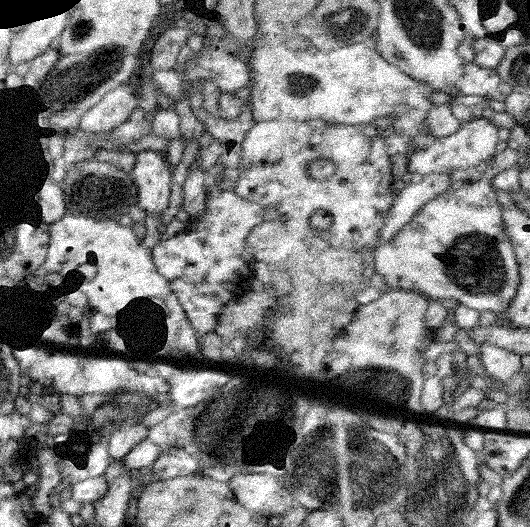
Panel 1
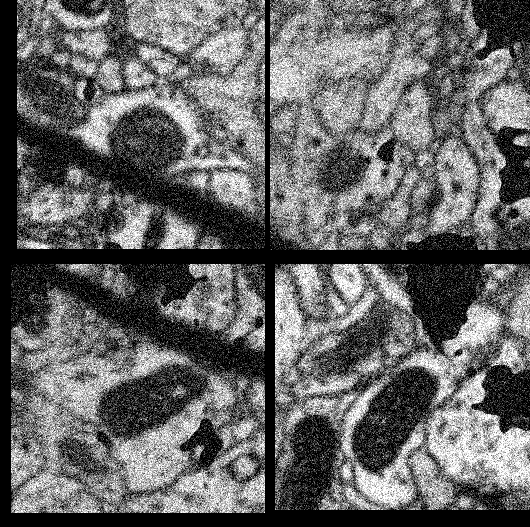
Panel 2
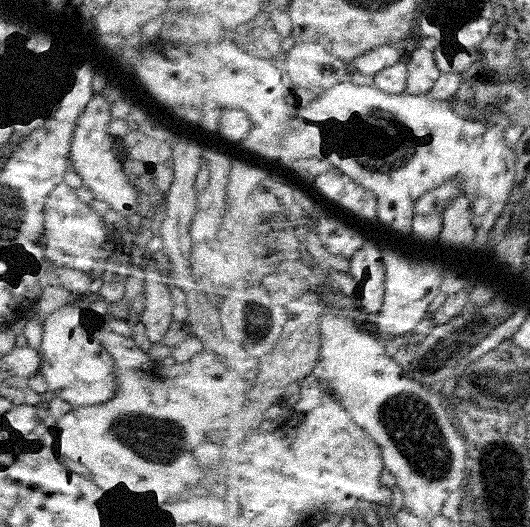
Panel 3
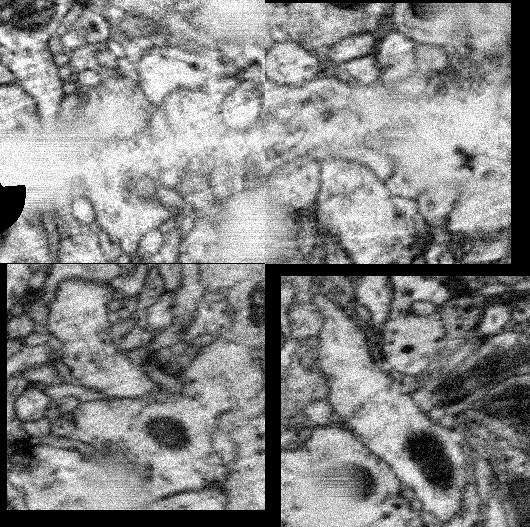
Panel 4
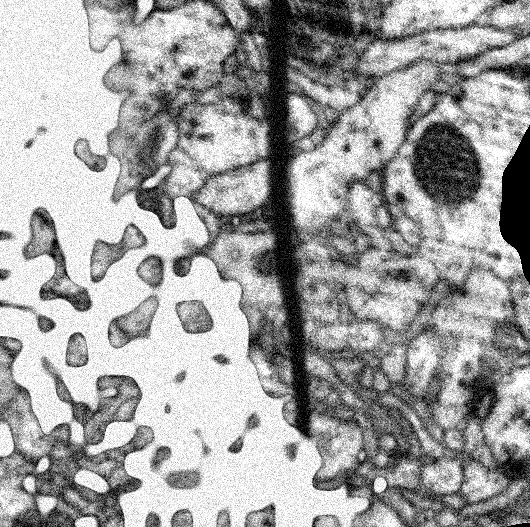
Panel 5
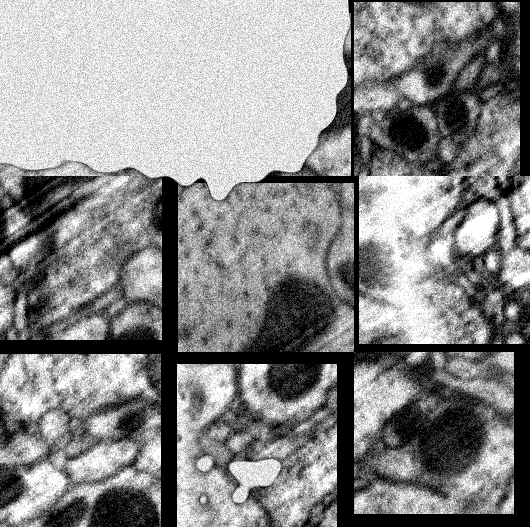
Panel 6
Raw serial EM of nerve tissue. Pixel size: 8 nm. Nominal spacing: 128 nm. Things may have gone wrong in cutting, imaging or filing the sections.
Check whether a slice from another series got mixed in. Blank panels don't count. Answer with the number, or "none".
6

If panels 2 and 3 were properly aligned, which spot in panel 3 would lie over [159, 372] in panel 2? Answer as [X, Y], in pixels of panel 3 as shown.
[130, 401]

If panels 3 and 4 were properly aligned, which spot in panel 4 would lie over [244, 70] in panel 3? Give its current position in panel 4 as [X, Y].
[241, 53]

